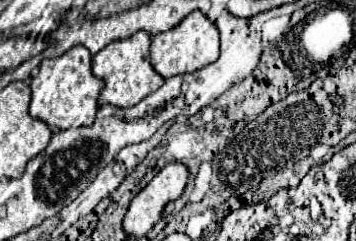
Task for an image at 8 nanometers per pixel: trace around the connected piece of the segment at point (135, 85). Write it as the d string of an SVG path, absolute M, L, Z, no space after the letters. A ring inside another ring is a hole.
M137 31L133 37L123 41L113 41L93 57L93 75L105 81L99 93L99 103L109 103L115 107L133 107L143 97L153 93L163 85L163 77L155 73L149 63L149 43L151 37L145 31Z

